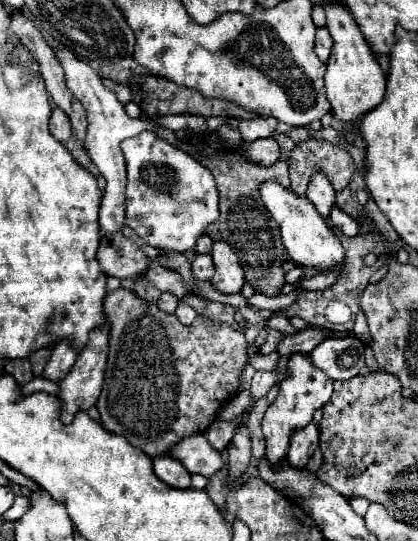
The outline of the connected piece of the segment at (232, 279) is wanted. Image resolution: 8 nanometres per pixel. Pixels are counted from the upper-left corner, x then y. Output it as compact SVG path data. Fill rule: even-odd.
M215 241L211 257L215 263L215 275L211 279L213 287L223 295L241 293L241 287L245 285L245 275L233 249L223 241Z

